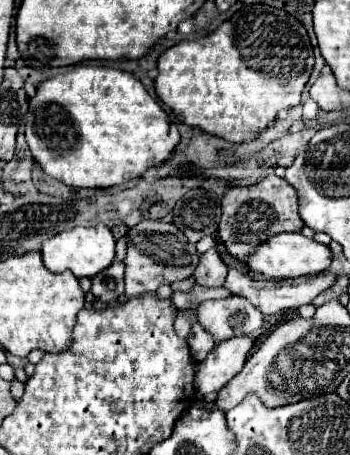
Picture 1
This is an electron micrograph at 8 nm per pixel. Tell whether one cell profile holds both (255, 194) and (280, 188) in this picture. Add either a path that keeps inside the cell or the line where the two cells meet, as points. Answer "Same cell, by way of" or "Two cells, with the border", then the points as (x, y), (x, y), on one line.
Same cell, by way of (267, 195)

